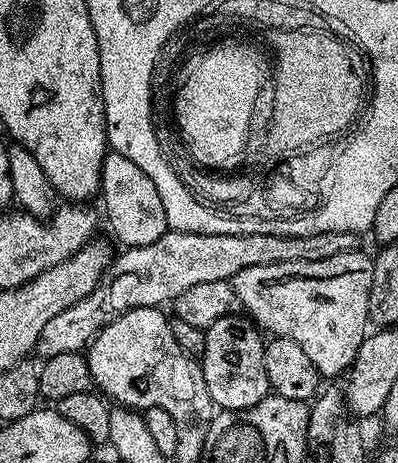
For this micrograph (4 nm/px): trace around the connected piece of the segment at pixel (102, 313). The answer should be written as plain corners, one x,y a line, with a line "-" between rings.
322,231
318,235
190,235
189,233
167,232
154,243
146,247
125,248
124,254
117,256
108,267
108,272
86,299
74,303
74,307
66,307
59,315
54,315
46,327
42,327
42,335
38,335
35,347
41,358
47,359
54,355
66,355
87,350
92,340
100,334
114,319
126,315
128,309
142,307
164,307
175,302
182,291
190,291
190,287
198,287
198,283
214,283
215,281
231,282
238,271
246,271
246,267
266,267
274,263
298,263
299,261
317,261
331,259
334,255
357,252
357,234
350,231

